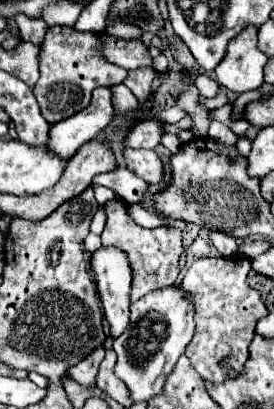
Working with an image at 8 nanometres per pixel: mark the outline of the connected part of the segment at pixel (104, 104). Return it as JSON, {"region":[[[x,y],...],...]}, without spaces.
{"region":[[[98,87],[92,93],[92,103],[86,109],[50,127],[46,147],[58,159],[68,161],[78,151],[78,147],[94,139],[110,123],[112,117],[114,109],[110,103],[110,89]]]}

